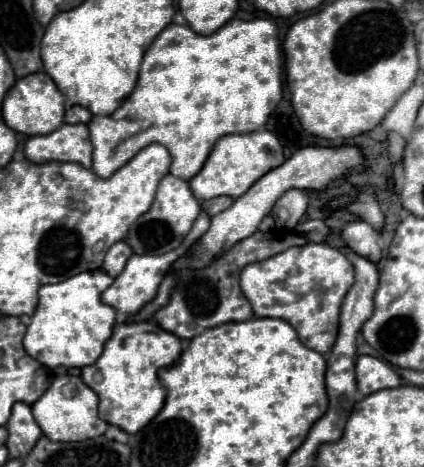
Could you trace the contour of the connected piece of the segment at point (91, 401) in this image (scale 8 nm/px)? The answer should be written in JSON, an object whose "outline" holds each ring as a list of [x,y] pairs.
{"outline":[[[60,374],[50,388],[32,404],[32,414],[46,438],[56,442],[82,442],[84,438],[96,438],[106,432],[108,424],[98,416],[98,394],[84,384],[80,376]]]}

